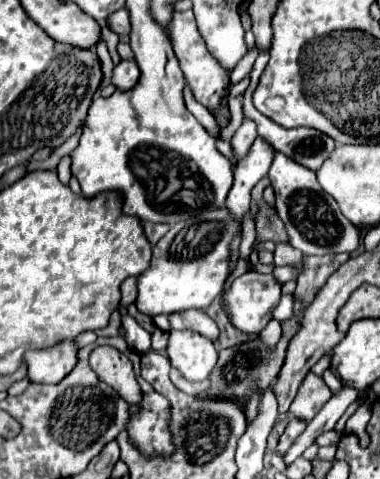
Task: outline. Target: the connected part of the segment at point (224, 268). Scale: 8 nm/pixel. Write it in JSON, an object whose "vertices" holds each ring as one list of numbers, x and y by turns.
{"vertices":[[226,206,202,212,200,216,192,216,188,220,176,222,166,232,166,236,152,248,154,254,152,254,150,268,140,274,138,298,136,298,138,310,148,316,156,316,156,314,170,316,170,312,180,312,180,310,188,310,188,308,198,308,198,310,208,308,210,302,216,296,220,296,224,290,224,282,230,274,230,256,232,256,230,242,238,234,240,234,240,222,230,214,230,210]]}

